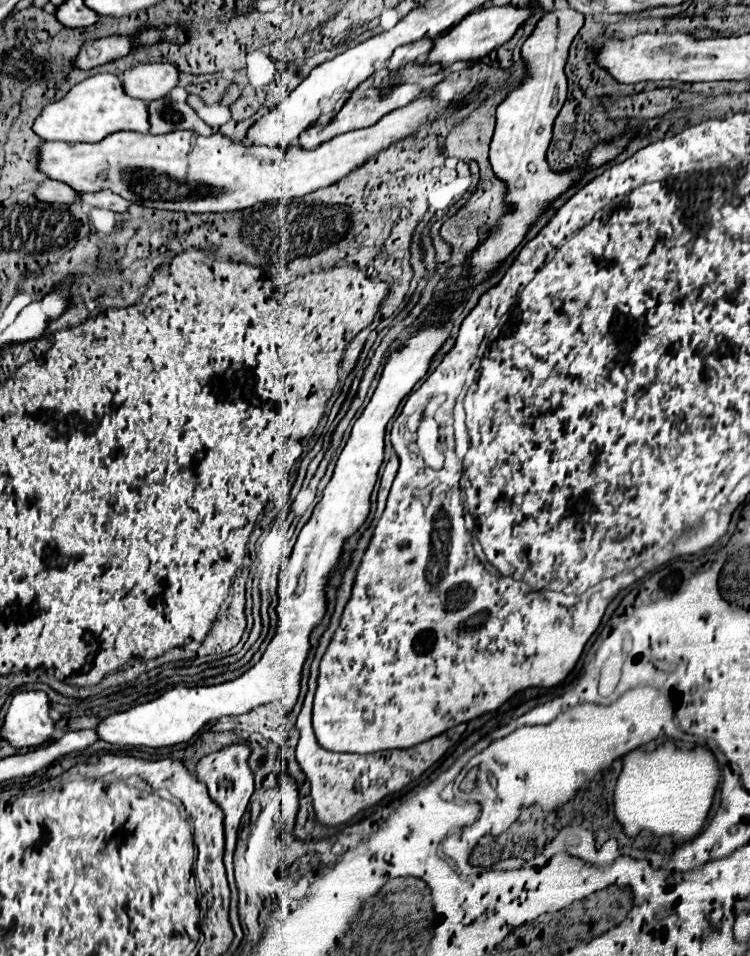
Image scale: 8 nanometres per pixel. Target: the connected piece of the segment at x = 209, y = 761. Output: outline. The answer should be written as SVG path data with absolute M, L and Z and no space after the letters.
M230 745L230 747L224 747L222 751L216 751L216 753L202 757L196 763L196 777L202 783L206 783L212 801L218 803L220 809L224 811L224 833L226 833L224 863L232 861L232 853L234 853L236 837L238 837L238 825L240 825L240 819L248 807L248 799L254 791L254 777L252 777L252 771L248 767L248 757L250 757L248 745Z

